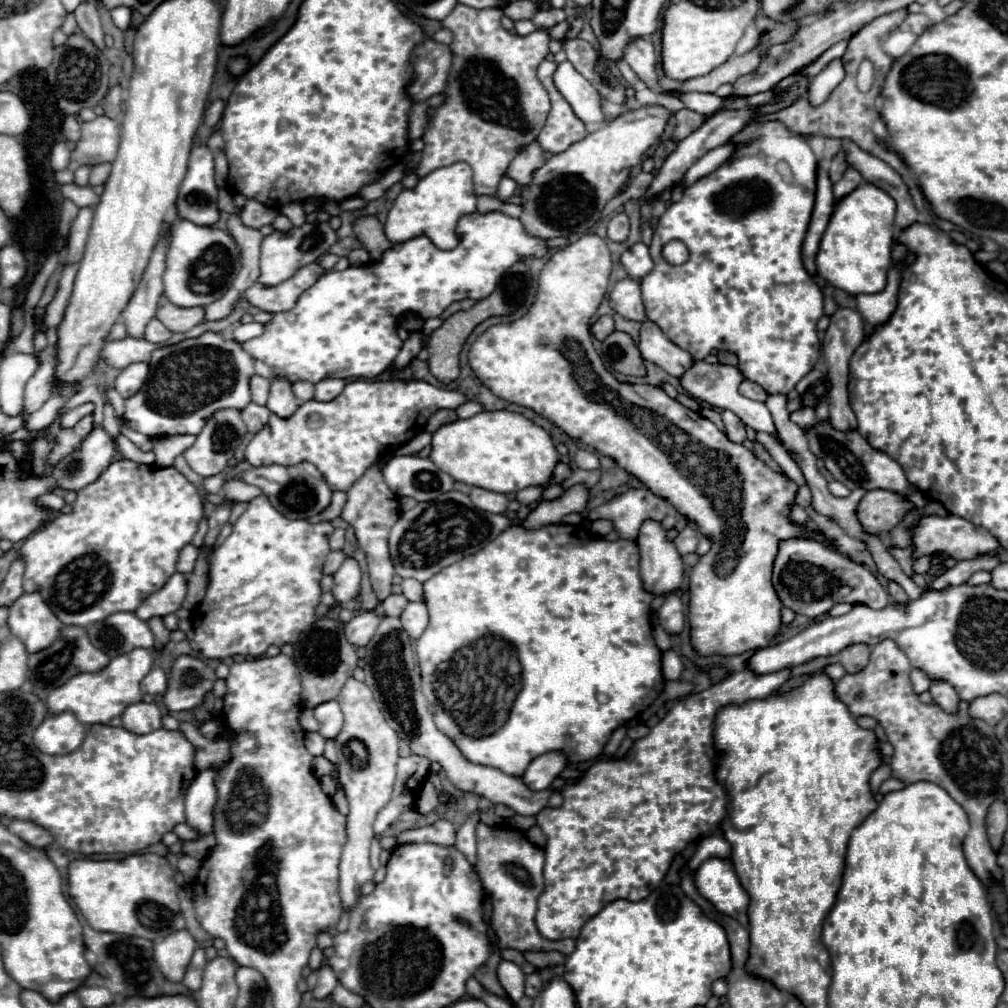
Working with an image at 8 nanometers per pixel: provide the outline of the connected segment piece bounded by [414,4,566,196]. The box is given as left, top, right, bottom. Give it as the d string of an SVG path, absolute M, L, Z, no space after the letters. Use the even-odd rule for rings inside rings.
M458 4L442 20L442 28L452 32L452 68L444 102L438 108L428 108L422 158L414 170L418 178L454 162L468 162L474 170L476 194L492 196L516 152L540 134L550 112L550 98L536 76L536 68L548 54L550 28L564 22L566 14L558 8L540 10L534 18L540 30L528 36L510 34L502 28L500 18L500 8L476 10Z

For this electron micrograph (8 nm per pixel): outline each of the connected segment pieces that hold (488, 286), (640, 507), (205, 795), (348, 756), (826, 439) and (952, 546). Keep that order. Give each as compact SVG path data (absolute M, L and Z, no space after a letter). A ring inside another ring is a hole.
M474 212L470 216L462 216L458 222L458 244L454 250L436 248L428 236L418 236L408 242L396 244L386 250L382 260L350 266L342 272L330 270L326 272L312 288L308 288L296 302L296 306L288 312L272 314L270 322L264 324L264 332L258 338L252 338L242 344L242 348L256 360L266 362L272 368L272 380L308 380L312 384L324 378L362 378L374 380L386 368L390 368L392 360L398 356L402 348L402 340L398 336L398 322L402 316L416 314L420 318L440 316L452 302L472 298L482 300L490 296L498 284L498 278L520 258L542 258L546 250L544 240L532 240L518 218L512 218L504 212Z
M630 488L602 506L590 510L590 518L612 520L618 538L636 540L638 530L646 520L662 522L668 512L668 502L654 496L648 488Z
M206 768L200 772L186 792L186 820L188 826L198 830L198 834L208 834L214 824L216 806L216 774L218 768Z
M348 678L338 694L338 704L344 712L344 728L336 738L338 756L340 756L340 772L338 778L344 786L348 800L348 816L346 816L346 844L340 860L340 896L342 906L346 910L356 906L356 898L360 896L360 886L374 876L374 868L370 866L370 840L374 838L374 818L378 810L382 810L392 794L392 786L396 780L396 762L398 762L398 734L388 726L384 714L380 712L372 690L358 682L356 678ZM352 740L358 740L366 748L366 758L358 758L348 746Z
M828 418L824 422L816 422L816 426L810 428L810 430L804 430L804 434L806 434L806 440L808 440L808 448L812 452L820 454L824 458L826 468L832 472L832 476L836 480L840 480L842 484L846 484L850 490L854 490L854 488L866 488L866 490L888 488L892 492L906 494L916 504L916 508L926 504L924 494L922 492L914 492L910 488L910 482L906 480L904 470L900 468L900 464L896 460L892 460L886 452L872 448L868 444L868 440L858 430L848 430L848 432L836 430L830 424L830 418Z
M948 514L948 516L920 516L918 522L912 526L912 534L914 534L914 550L916 556L920 558L922 554L934 554L934 552L946 552L956 560L966 560L968 556L976 556L976 552L992 552L992 548L998 548L1000 544L996 544L996 538L986 530L986 528L976 528L972 522L956 516L956 514Z

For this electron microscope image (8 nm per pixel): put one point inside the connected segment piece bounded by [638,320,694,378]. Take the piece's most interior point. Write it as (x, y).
(655, 347)

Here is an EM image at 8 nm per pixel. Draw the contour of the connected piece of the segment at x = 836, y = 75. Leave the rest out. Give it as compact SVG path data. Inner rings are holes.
M842 58L832 60L818 76L814 76L812 80L812 88L808 90L808 100L812 100L812 104L822 104L830 92L836 88L836 84L844 78L844 62Z

